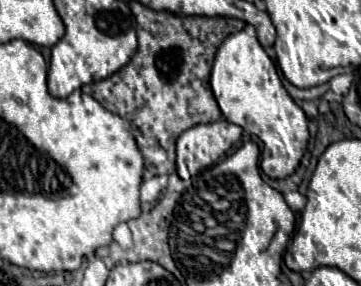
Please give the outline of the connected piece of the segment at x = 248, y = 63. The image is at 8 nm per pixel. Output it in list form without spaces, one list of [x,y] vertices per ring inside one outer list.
[[[251,24],[231,34],[219,46],[211,72],[211,90],[219,102],[223,116],[229,122],[241,126],[247,134],[255,134],[263,140],[261,170],[269,178],[291,176],[307,150],[307,116],[283,88],[277,68],[259,44],[255,28]]]

